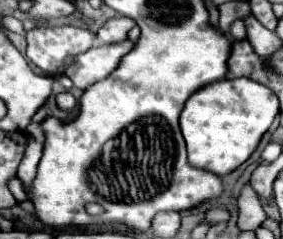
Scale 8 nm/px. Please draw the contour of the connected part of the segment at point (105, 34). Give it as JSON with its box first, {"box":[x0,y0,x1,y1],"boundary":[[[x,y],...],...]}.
{"box":[97,17,137,45],"boundary":[[[115,17],[115,19],[109,19],[97,33],[97,39],[105,45],[109,43],[121,43],[127,39],[127,33],[129,29],[133,29],[137,23],[129,17]]]}

